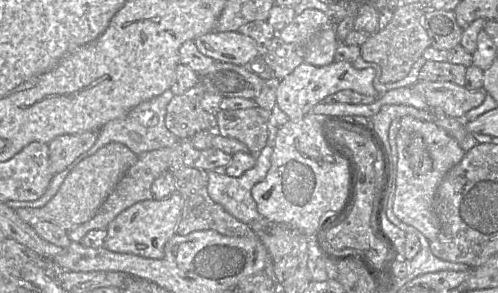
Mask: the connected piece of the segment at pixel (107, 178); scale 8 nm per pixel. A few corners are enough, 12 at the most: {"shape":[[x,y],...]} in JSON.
{"shape":[[111,142],[81,161],[24,222],[89,221],[138,156]]}

